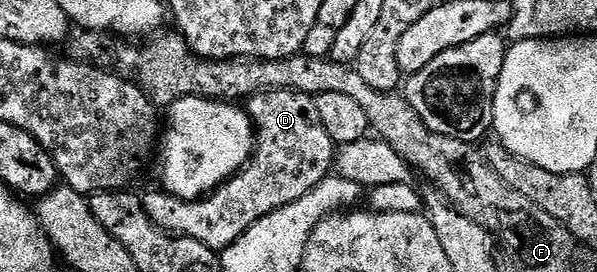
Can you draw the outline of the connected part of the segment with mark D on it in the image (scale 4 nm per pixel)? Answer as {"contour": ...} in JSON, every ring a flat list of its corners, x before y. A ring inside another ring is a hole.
{"contour":[[264,92,249,99,244,109,256,131,253,161,258,162,259,178,243,168,219,189,197,200,178,198,162,188,143,193,144,212,148,212,148,220,152,220,156,228,178,238,200,240,200,244,208,244,208,248,221,252,240,240,252,224,284,208,284,204,300,200,303,193,312,192,316,184,331,177,335,169,336,143,328,136,324,124,320,124,320,111,311,95]]}

